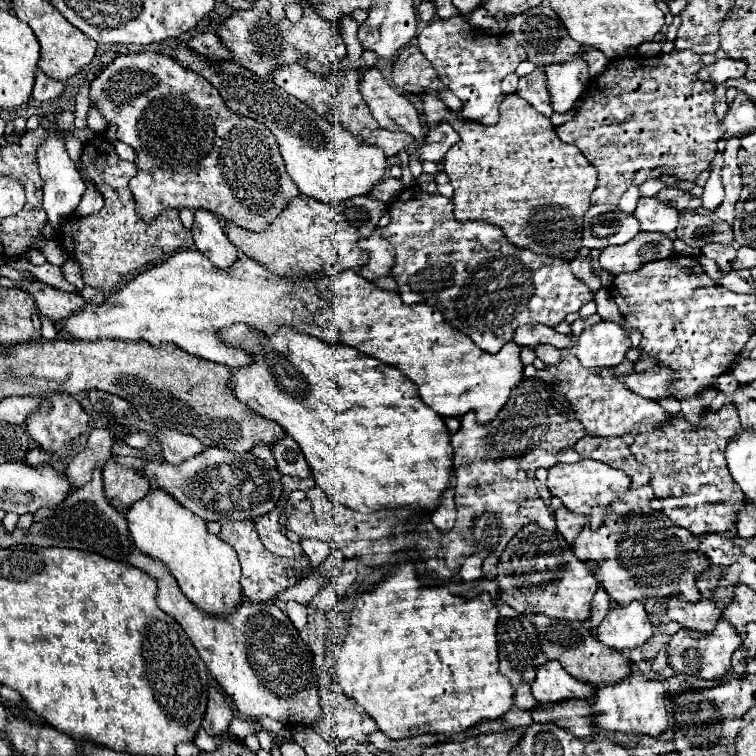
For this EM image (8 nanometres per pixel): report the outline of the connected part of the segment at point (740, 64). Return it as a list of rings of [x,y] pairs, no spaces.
[[[726,58],[726,60],[718,60],[718,62],[712,64],[712,66],[704,66],[698,76],[700,76],[700,80],[712,82],[712,84],[722,84],[722,82],[726,82],[728,78],[744,76],[746,68],[748,68],[746,60]]]

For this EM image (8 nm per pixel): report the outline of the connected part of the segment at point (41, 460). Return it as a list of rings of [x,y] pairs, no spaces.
[[[32,448],[26,456],[26,462],[30,466],[42,466],[42,464],[48,464],[50,462],[50,452],[46,452],[44,448]]]

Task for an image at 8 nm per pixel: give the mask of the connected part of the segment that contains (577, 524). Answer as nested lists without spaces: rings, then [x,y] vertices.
[[[564,506],[556,510],[556,522],[558,522],[558,532],[564,536],[564,540],[566,540],[570,546],[574,544],[578,532],[580,532],[580,530],[584,528],[584,524],[586,524],[586,520],[584,520],[582,516],[570,512],[570,510],[564,508]]]

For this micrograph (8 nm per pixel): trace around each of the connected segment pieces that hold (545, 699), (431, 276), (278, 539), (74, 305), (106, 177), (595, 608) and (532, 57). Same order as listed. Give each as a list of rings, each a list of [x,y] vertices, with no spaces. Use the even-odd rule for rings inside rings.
[[[548,660],[536,674],[532,684],[532,694],[542,704],[558,704],[564,700],[580,698],[592,700],[596,688],[572,678],[556,660]]]
[[[416,186],[406,188],[390,206],[390,224],[380,230],[380,234],[394,244],[396,248],[396,264],[392,268],[392,276],[400,286],[400,298],[406,304],[430,304],[438,308],[446,322],[454,328],[468,334],[476,344],[478,340],[486,340],[490,344],[490,352],[498,352],[506,342],[512,340],[514,330],[522,324],[560,324],[566,314],[578,312],[586,302],[594,296],[592,292],[580,282],[566,262],[560,258],[532,254],[526,248],[514,246],[504,234],[494,240],[496,226],[486,222],[458,222],[452,216],[452,202],[439,193],[426,194],[416,190]]]
[[[276,506],[274,510],[270,510],[266,516],[258,516],[254,520],[254,528],[262,540],[262,544],[278,554],[278,556],[284,556],[284,558],[298,558],[298,556],[304,556],[300,544],[294,544],[290,542],[282,532],[280,532],[280,508]]]
[[[26,280],[18,282],[16,286],[34,296],[40,314],[46,316],[52,324],[58,324],[58,320],[64,320],[66,316],[70,316],[70,312],[80,312],[84,308],[84,300],[80,298],[80,294],[60,292],[40,280]]]
[[[104,136],[88,140],[80,154],[80,168],[84,178],[90,180],[104,196],[104,208],[90,216],[68,216],[62,220],[52,238],[68,254],[68,258],[80,264],[86,286],[92,286],[102,294],[112,292],[128,274],[140,270],[142,266],[162,264],[174,252],[194,246],[194,240],[190,240],[192,234],[178,218],[178,210],[164,210],[154,224],[146,224],[136,216],[134,200],[128,188],[130,178],[136,176],[136,164],[120,160],[114,146]]]
[[[600,586],[598,588],[598,592],[594,594],[594,600],[592,600],[592,616],[590,616],[590,624],[592,624],[592,628],[596,628],[600,622],[602,622],[602,618],[606,616],[606,612],[610,610],[610,596],[606,594],[606,590]]]
[[[546,2],[540,4],[540,6],[536,6],[536,8],[530,8],[530,10],[518,14],[518,16],[512,16],[510,22],[508,22],[508,26],[506,26],[506,32],[510,36],[514,36],[526,48],[528,60],[534,62],[536,66],[538,64],[546,66],[546,64],[554,64],[554,62],[568,62],[568,60],[572,60],[578,54],[580,58],[586,60],[590,76],[596,78],[600,72],[604,72],[610,63],[608,58],[600,50],[596,48],[590,48],[588,50],[582,44],[570,40],[566,28],[562,26],[562,22],[558,20],[558,16],[552,12],[552,8]]]

